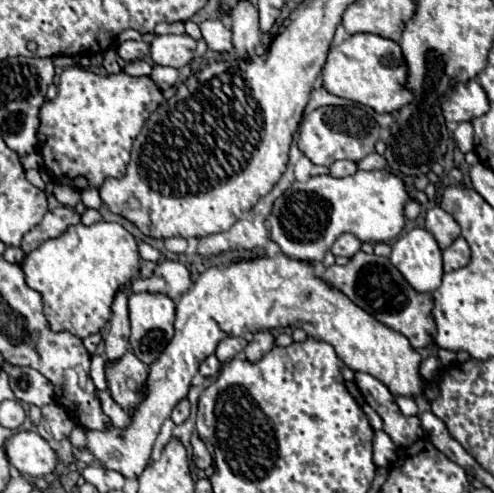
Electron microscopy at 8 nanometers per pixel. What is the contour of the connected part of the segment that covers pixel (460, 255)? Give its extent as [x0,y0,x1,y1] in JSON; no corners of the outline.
[444,237,470,271]

